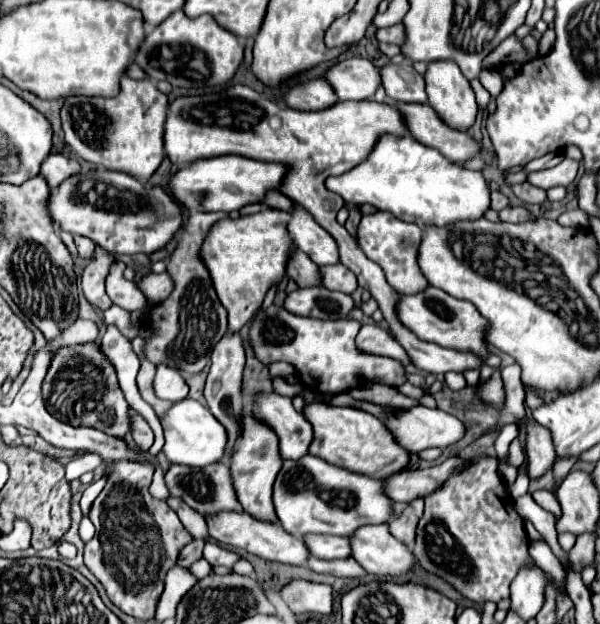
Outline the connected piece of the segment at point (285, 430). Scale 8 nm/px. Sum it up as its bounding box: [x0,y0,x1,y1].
[252,393,312,461]

